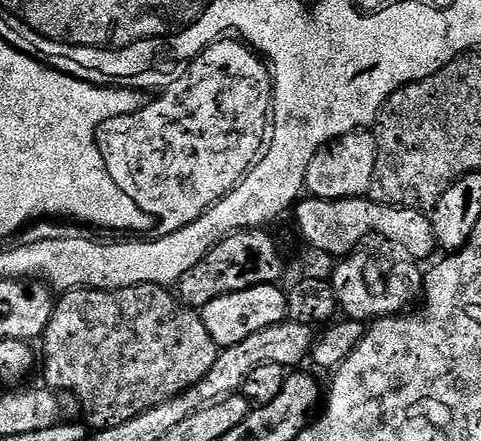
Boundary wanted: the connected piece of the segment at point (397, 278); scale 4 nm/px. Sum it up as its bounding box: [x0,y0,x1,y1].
[329,251,425,323]

